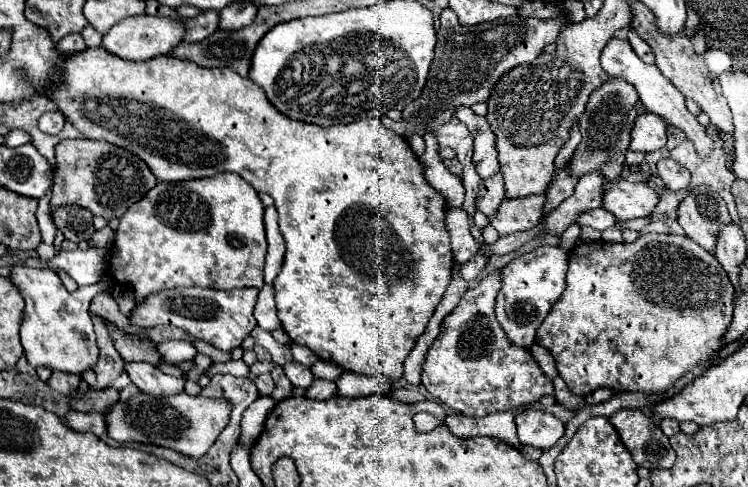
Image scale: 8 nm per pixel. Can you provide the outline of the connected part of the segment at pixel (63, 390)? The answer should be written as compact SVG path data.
M52 372L50 380L48 380L48 386L52 390L56 390L60 394L66 394L66 396L74 394L76 388L78 388L78 384L80 384L80 378L70 376L70 374L58 374L58 372Z

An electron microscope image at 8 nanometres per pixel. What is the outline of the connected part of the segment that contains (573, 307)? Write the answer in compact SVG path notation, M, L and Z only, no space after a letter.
M644 234L632 244L612 244L604 240L596 242L584 242L576 248L570 250L570 260L568 260L568 272L566 272L566 290L560 296L560 302L552 308L556 314L548 316L542 326L536 330L536 344L544 346L556 362L560 378L566 382L572 394L578 396L588 396L598 388L614 388L614 390L624 390L624 392L662 392L668 390L682 374L692 370L698 362L706 360L714 350L720 350L720 338L724 330L732 322L732 284L728 282L728 276L724 270L720 270L720 264L716 262L714 254L708 254L704 248L696 246L688 236L668 236L668 234Z

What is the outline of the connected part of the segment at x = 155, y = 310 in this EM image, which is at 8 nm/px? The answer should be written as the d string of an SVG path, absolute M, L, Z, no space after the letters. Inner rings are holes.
M176 288L176 290L162 290L148 298L144 306L134 308L130 322L142 328L150 326L176 326L186 330L198 340L204 340L224 352L240 348L242 340L252 334L258 326L254 318L256 306L256 288L236 288L236 290L210 290L210 288Z

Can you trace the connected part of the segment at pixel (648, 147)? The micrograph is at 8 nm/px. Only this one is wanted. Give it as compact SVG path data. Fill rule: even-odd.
M642 114L632 128L632 140L630 150L632 152L654 152L666 146L666 122L662 118L656 118L656 114Z

